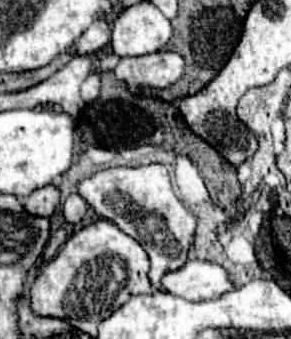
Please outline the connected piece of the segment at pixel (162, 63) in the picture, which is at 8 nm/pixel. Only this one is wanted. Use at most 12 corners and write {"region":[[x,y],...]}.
{"region":[[178,53],[124,57],[114,73],[134,93],[182,77]]}

